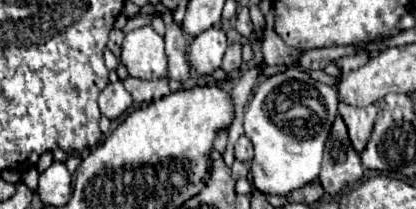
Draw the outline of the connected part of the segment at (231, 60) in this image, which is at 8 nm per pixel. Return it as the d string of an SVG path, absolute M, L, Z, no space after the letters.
M231 44L229 48L227 48L227 52L225 52L225 56L223 56L223 64L221 64L221 68L227 72L227 74L231 74L231 72L237 72L239 70L239 66L241 66L241 44Z

